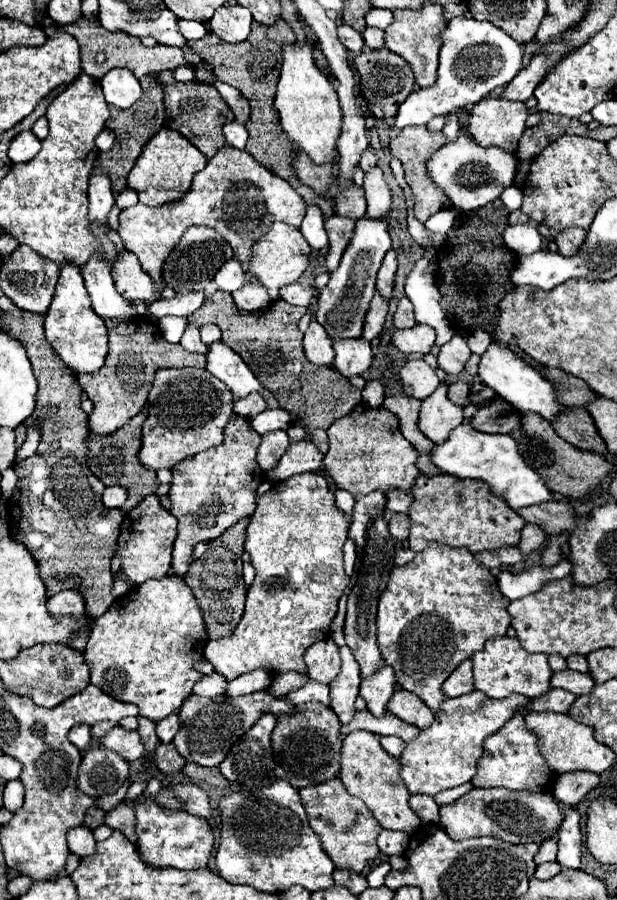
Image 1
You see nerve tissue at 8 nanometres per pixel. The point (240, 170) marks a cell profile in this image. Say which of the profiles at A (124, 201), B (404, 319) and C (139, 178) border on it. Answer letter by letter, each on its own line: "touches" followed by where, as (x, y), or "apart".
A: touches (130, 206)
B: apart
C: touches (181, 197)

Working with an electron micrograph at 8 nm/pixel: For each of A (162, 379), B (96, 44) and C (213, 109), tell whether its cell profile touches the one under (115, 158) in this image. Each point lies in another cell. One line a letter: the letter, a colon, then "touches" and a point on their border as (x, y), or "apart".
A: apart
B: touches (148, 74)
C: touches (163, 98)

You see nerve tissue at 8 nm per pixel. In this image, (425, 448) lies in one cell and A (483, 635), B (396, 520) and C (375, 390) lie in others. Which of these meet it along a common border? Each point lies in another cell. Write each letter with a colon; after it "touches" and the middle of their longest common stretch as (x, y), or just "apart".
A: apart
B: apart
C: touches (384, 394)

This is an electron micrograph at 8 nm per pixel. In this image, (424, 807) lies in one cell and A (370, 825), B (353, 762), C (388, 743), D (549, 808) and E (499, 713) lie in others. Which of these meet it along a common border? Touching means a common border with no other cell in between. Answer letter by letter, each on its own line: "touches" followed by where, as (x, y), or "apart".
A: apart
B: touches (414, 810)
C: apart
D: touches (438, 815)
E: touches (423, 794)

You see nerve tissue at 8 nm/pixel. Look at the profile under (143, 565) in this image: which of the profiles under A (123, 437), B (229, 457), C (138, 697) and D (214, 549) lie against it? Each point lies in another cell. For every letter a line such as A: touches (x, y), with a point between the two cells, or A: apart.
A: touches (139, 502)
B: touches (175, 537)
C: touches (151, 578)
D: apart

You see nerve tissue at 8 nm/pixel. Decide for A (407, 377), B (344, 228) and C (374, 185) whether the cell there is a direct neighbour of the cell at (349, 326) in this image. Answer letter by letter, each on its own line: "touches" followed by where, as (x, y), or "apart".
A: apart
B: touches (346, 248)
C: touches (375, 217)

